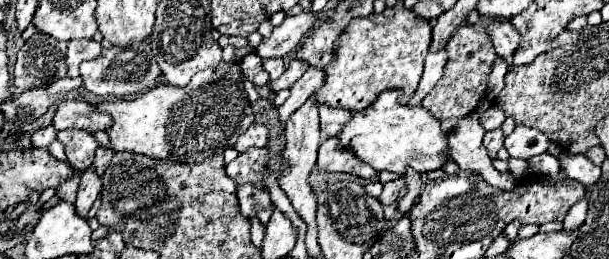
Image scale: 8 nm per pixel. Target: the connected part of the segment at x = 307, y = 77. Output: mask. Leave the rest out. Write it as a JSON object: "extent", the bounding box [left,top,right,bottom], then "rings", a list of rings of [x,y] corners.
{"extent":[277,67,325,125],"rings":[[[311,67],[299,77],[299,81],[291,87],[289,99],[281,107],[277,107],[277,113],[279,113],[279,119],[283,125],[285,125],[287,117],[293,111],[297,111],[303,105],[303,101],[307,101],[307,97],[323,85],[323,77],[325,77],[325,69],[311,69]]]}

